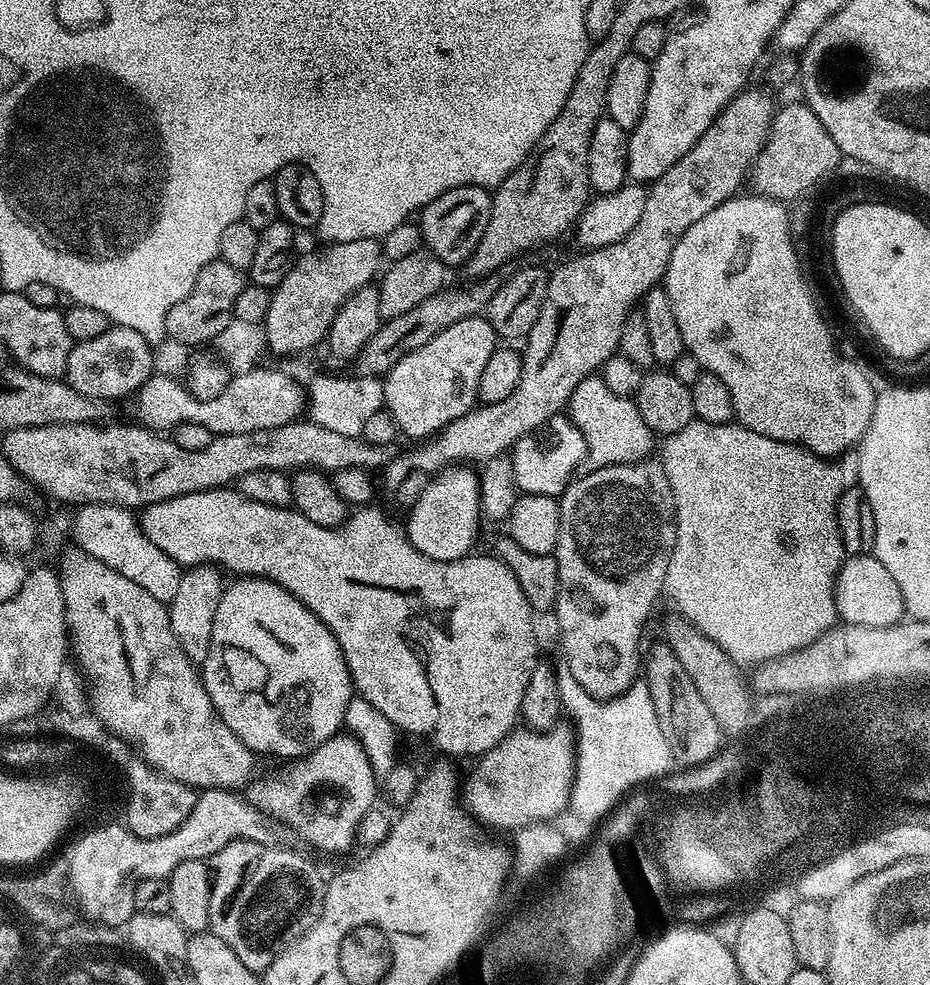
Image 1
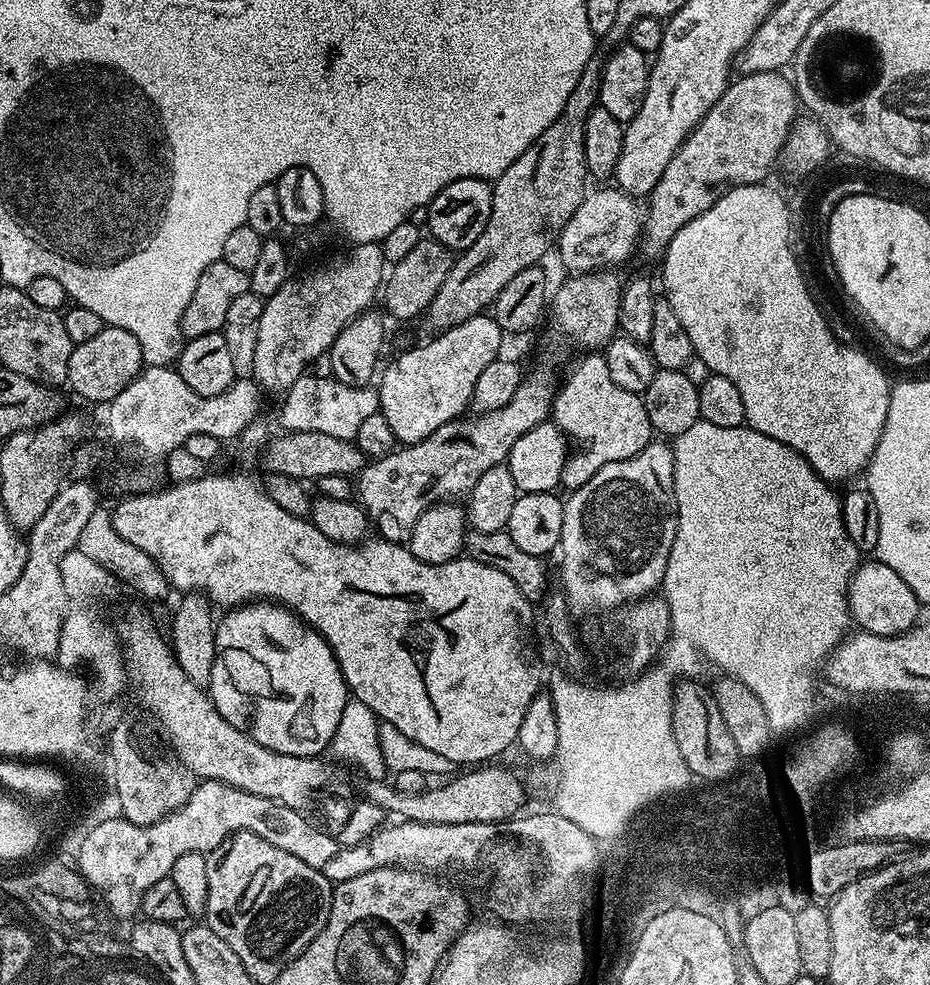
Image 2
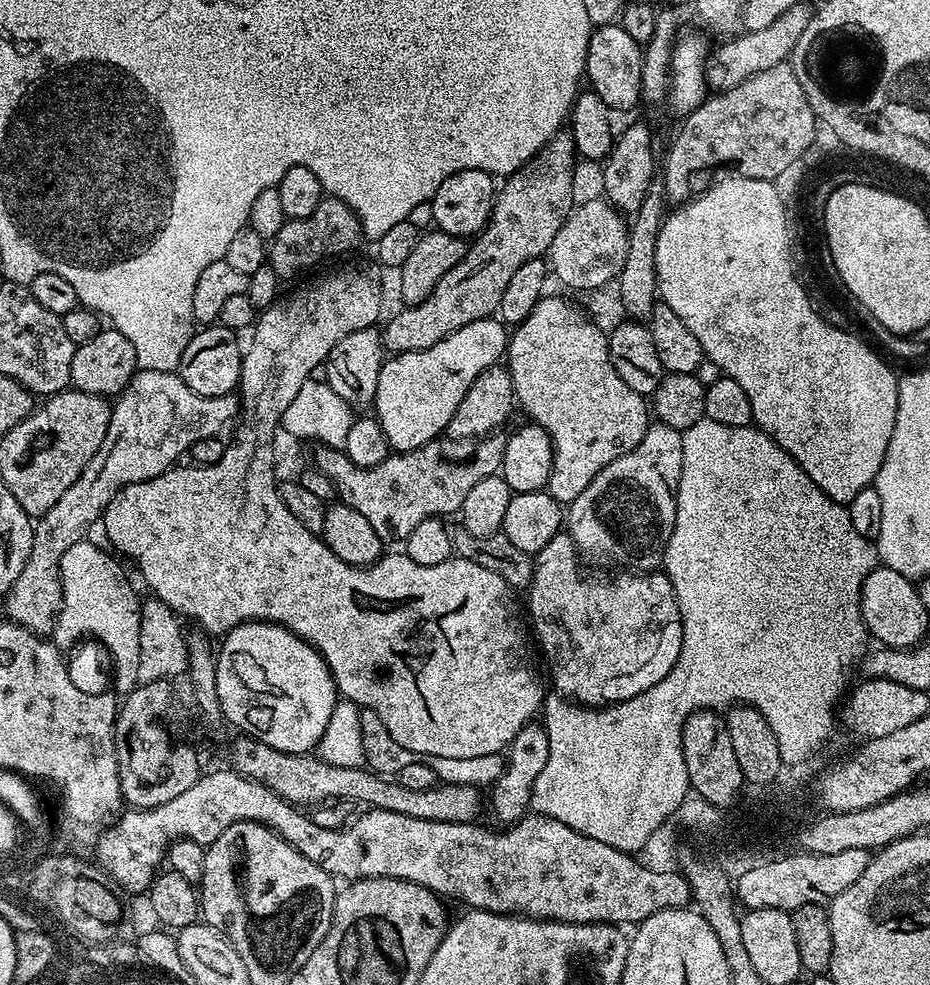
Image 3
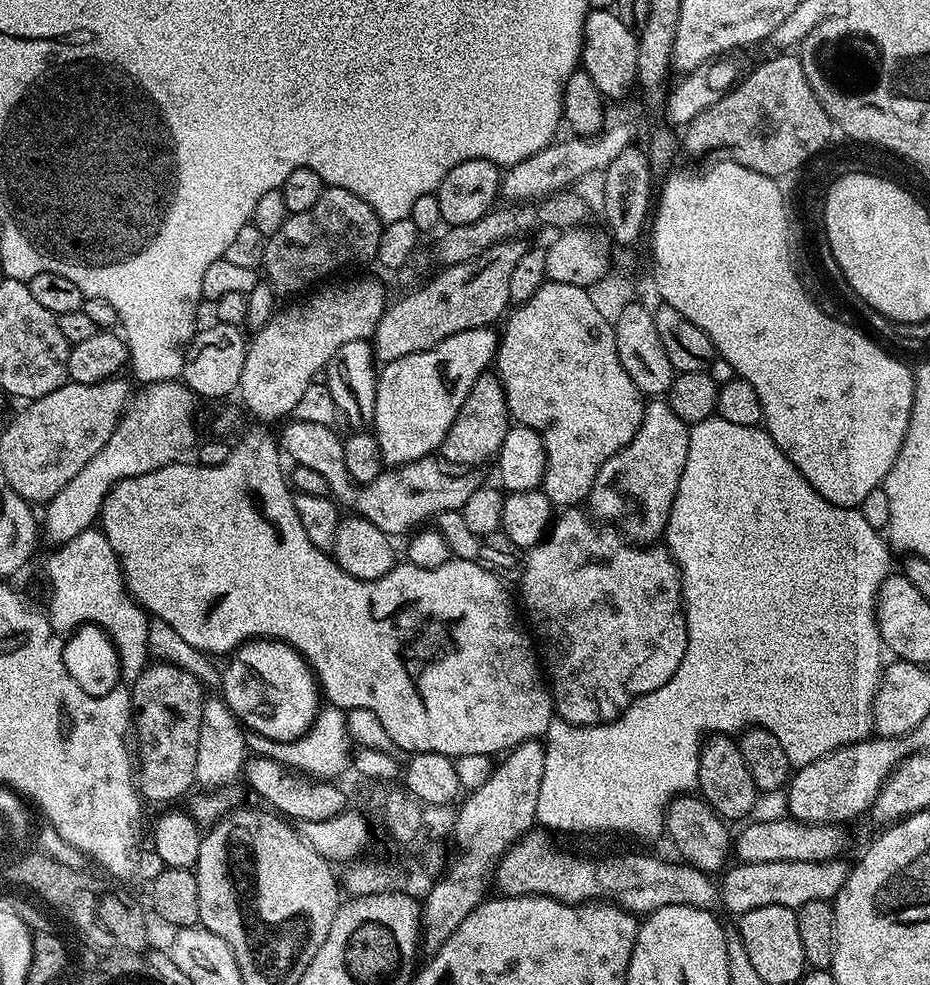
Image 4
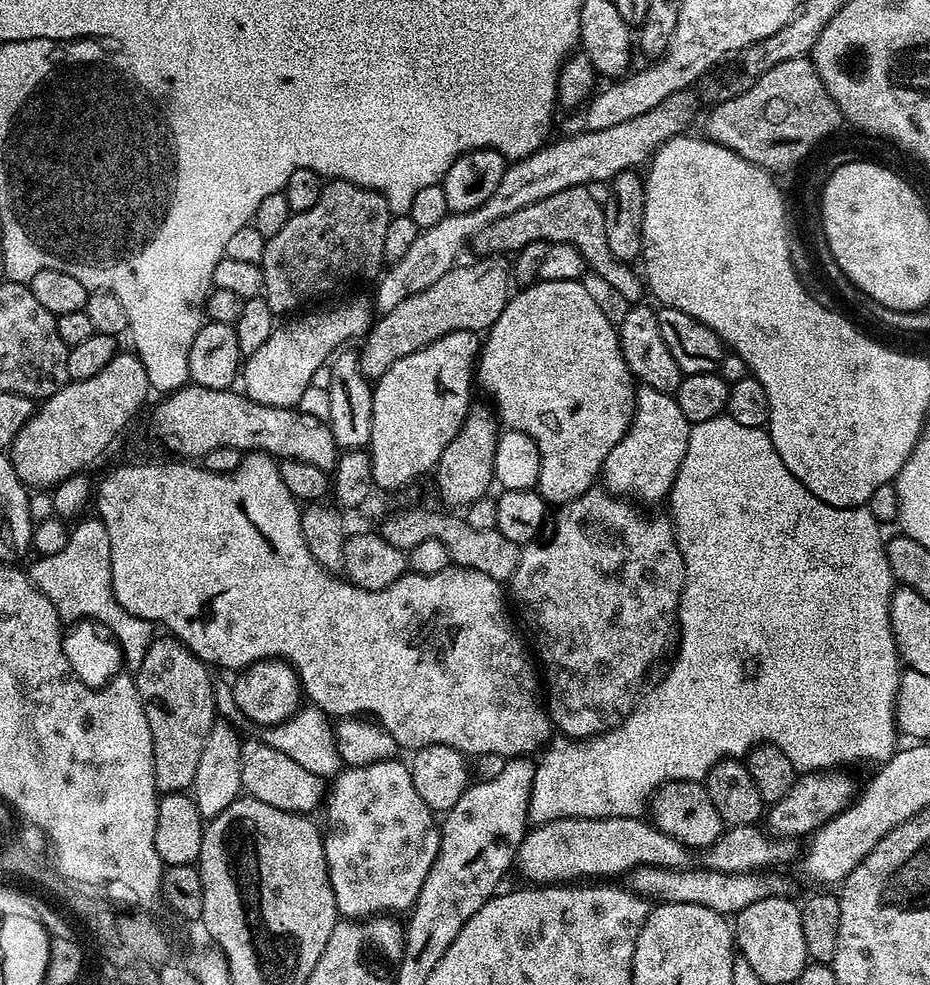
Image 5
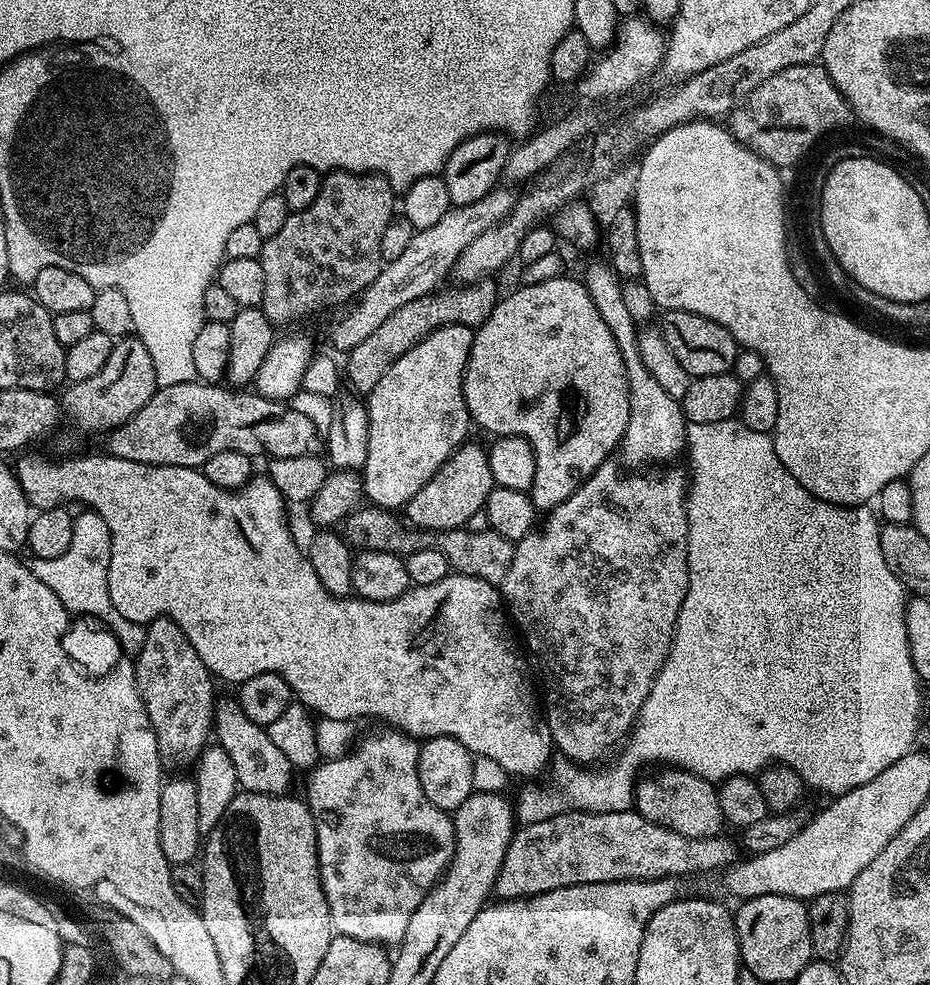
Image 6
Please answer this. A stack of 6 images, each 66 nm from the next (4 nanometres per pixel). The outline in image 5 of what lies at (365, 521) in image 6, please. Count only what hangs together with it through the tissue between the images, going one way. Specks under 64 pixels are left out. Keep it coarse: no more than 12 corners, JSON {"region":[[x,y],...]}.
{"region":[[424,508],[378,525],[409,552],[442,542],[453,565],[511,581],[521,545],[463,515]]}

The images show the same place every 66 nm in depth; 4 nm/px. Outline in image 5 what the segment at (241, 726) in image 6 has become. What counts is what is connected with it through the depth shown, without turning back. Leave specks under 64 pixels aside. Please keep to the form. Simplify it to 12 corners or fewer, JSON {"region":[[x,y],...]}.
{"region":[[258,738],[245,739],[242,790],[312,814],[327,781]]}

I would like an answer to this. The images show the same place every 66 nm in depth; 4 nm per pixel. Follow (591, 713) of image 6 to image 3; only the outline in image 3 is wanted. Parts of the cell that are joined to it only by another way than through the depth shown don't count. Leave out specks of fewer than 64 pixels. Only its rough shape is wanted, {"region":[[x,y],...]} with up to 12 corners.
{"region":[[535,553],[526,616],[555,691],[599,709],[674,670],[669,573]]}

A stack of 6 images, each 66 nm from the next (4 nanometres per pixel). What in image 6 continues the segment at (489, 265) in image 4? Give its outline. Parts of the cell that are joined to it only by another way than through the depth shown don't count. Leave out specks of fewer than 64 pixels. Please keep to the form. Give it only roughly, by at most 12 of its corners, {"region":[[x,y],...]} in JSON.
{"region":[[494,281],[452,286],[394,310],[347,349],[351,391],[378,378],[447,324],[475,329],[498,299]]}

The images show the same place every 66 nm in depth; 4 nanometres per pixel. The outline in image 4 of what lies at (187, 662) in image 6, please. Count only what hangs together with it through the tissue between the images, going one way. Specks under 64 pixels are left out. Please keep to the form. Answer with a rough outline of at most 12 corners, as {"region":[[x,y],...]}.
{"region":[[152,662],[130,691],[140,795],[196,784],[206,688]]}

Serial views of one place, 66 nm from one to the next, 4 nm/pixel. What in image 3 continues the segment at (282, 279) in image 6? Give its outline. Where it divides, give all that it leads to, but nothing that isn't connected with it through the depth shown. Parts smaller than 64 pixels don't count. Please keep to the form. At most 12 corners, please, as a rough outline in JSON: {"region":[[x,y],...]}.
{"region":[[325,198],[270,242],[277,277],[296,276],[362,240],[354,210]]}

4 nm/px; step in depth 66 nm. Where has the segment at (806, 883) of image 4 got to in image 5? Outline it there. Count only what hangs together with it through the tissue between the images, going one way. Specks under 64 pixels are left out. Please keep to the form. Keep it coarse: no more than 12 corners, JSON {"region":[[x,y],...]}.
{"region":[[635,868],[649,902],[706,906],[729,918],[783,896],[768,870]]}

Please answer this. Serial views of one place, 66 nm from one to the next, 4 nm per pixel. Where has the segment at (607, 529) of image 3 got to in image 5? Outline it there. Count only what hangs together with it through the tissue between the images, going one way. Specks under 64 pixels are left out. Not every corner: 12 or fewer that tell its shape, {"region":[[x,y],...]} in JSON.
{"region":[[636,389],[603,487],[652,504],[669,495],[690,430],[675,395]]}

